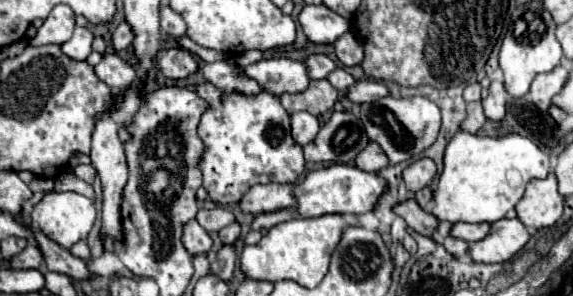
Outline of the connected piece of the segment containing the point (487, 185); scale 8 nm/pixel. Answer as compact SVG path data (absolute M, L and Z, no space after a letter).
M457 132L445 150L445 166L433 196L431 214L449 222L497 222L523 198L525 186L533 178L549 174L549 156L525 136L503 138Z

